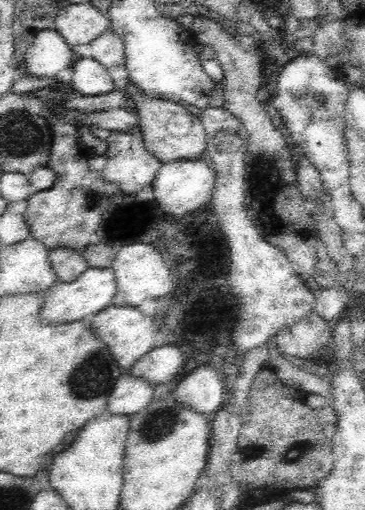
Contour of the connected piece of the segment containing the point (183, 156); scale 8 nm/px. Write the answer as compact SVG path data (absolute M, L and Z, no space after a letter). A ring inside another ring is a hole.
M128 80L128 93L136 105L144 148L160 162L200 160L206 155L207 136L200 117L190 113L179 100L152 98L142 94Z

